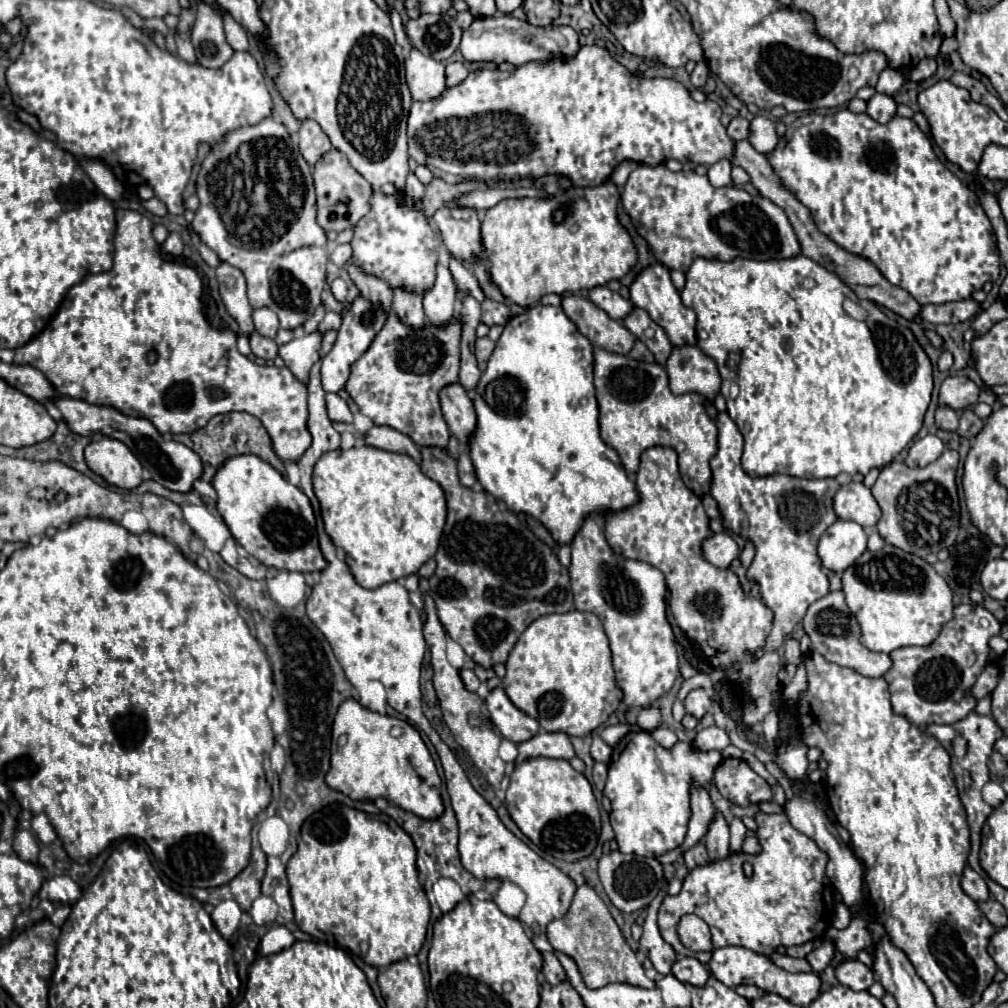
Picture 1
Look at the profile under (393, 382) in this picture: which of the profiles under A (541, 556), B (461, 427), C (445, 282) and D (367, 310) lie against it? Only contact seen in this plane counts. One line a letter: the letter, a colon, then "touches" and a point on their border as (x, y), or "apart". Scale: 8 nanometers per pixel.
A: touches (433, 445)
B: touches (440, 406)
C: touches (441, 326)
D: touches (365, 350)

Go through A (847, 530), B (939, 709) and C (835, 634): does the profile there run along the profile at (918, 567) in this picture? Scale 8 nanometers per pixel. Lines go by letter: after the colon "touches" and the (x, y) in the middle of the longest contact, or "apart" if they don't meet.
A: touches (854, 561)
B: touches (932, 641)
C: touches (859, 628)

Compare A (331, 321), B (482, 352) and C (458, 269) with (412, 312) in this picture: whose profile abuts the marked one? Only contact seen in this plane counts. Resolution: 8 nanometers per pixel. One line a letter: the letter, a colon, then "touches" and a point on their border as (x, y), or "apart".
A: apart
B: apart
C: apart

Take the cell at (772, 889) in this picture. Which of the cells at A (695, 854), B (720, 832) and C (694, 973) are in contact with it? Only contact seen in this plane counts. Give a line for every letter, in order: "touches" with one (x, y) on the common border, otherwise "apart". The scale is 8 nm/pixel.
A: touches (699, 865)
B: touches (722, 859)
C: touches (692, 956)

